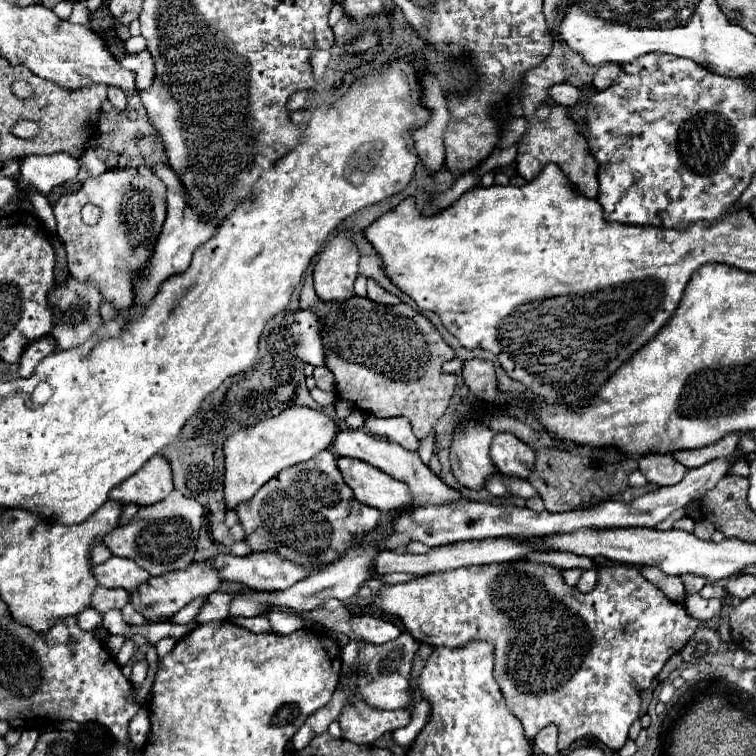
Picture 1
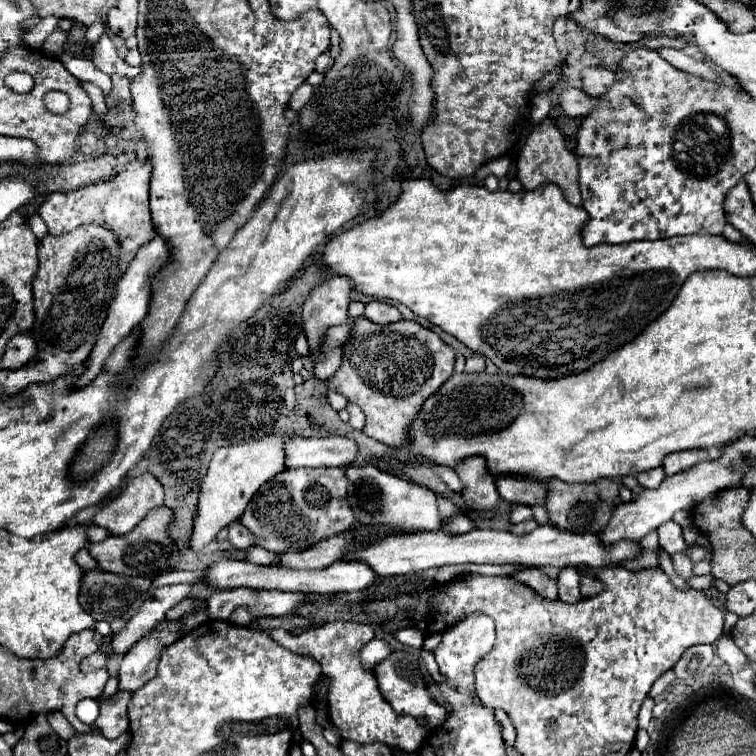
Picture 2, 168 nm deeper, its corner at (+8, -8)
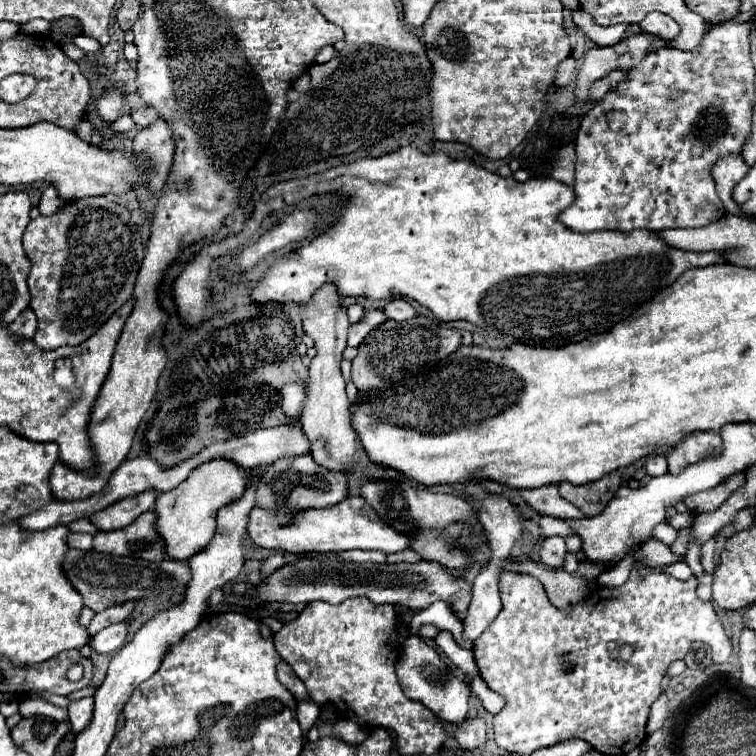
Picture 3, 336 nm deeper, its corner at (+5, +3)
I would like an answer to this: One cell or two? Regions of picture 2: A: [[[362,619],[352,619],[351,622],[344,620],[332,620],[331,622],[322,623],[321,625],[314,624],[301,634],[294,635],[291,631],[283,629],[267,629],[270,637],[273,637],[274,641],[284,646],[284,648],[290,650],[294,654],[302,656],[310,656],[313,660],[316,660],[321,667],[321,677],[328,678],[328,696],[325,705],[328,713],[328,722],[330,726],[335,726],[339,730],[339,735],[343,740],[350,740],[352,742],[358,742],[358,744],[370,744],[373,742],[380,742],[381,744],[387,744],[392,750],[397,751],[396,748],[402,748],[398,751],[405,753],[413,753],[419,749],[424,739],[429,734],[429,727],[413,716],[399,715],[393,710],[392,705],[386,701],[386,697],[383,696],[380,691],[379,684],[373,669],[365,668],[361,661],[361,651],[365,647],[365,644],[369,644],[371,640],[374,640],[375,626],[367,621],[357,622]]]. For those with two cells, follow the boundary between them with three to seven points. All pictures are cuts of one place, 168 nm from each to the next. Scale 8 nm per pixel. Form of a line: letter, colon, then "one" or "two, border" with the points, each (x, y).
A: one

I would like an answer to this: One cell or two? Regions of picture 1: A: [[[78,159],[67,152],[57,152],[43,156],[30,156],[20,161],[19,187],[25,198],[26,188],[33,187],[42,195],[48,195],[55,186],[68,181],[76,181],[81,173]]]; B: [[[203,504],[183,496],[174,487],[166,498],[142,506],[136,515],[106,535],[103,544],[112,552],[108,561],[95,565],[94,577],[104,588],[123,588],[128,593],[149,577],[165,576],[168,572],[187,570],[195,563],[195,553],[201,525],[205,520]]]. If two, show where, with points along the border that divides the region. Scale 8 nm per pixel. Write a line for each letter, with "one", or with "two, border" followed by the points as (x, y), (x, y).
A: one
B: two, border (112, 555), (133, 559), (149, 576)

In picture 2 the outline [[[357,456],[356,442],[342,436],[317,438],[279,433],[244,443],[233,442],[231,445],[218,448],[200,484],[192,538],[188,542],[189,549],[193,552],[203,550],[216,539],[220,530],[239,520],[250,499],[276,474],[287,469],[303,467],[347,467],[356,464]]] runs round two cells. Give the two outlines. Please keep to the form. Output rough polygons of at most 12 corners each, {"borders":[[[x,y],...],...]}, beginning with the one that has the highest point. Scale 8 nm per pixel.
{"borders":[[[279,433],[214,452],[189,549],[240,519],[287,470]],[[288,435],[287,469],[356,464],[356,442],[342,436]]]}

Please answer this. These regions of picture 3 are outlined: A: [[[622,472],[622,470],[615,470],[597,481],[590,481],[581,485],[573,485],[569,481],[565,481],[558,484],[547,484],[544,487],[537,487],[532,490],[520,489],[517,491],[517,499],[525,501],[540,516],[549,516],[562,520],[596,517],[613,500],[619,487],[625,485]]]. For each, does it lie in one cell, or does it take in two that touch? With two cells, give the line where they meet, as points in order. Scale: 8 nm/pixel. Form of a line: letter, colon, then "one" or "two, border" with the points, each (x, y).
A: two, border (557, 484), (558, 493), (576, 506), (584, 517)

